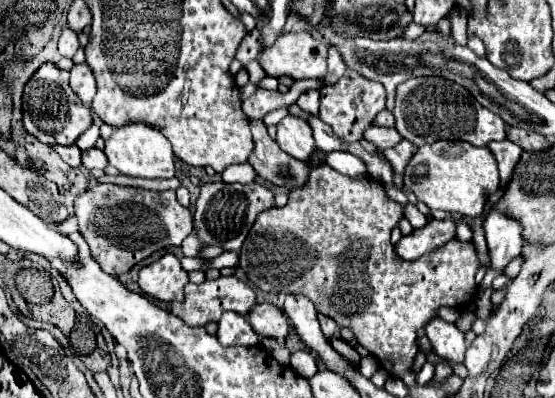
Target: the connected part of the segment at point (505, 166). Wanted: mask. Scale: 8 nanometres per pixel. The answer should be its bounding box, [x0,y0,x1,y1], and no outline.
[488,140,520,188]

